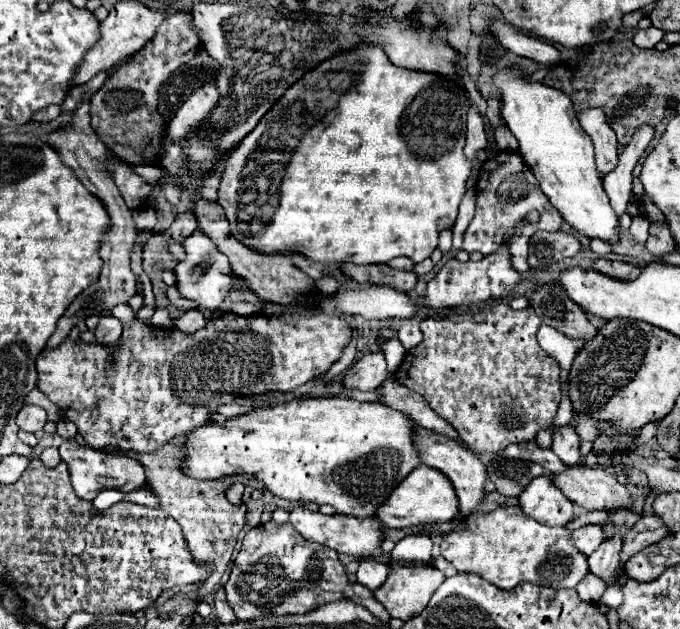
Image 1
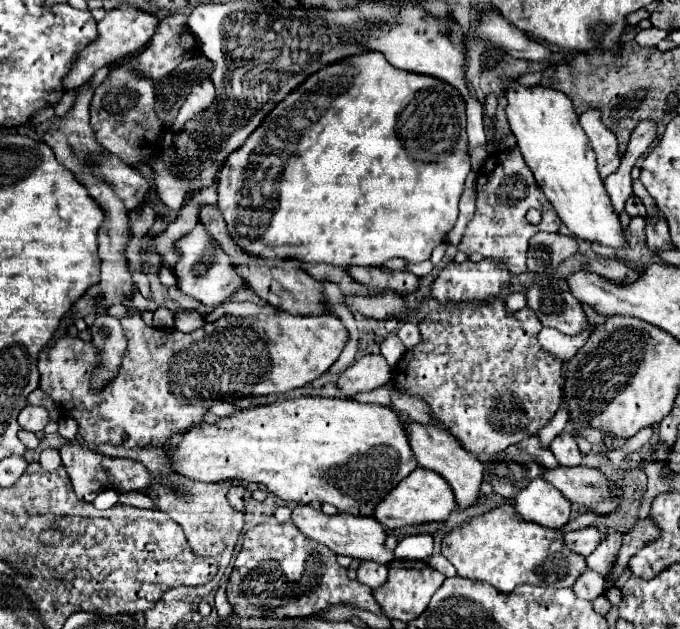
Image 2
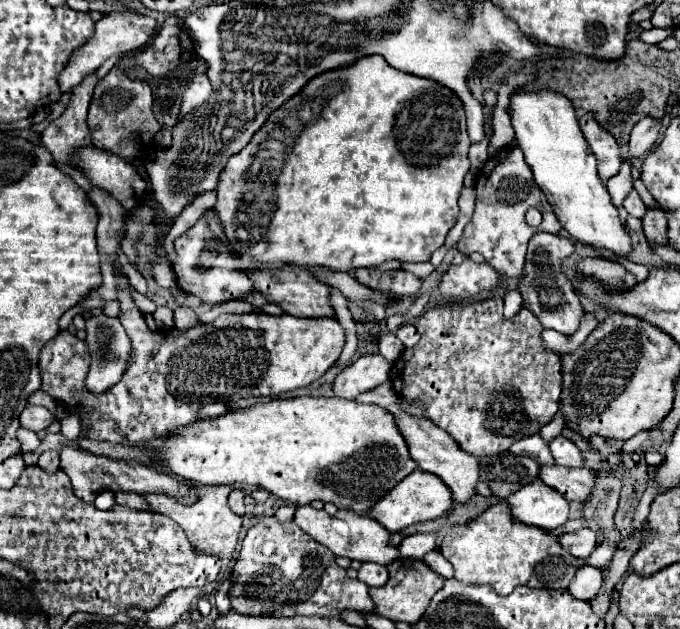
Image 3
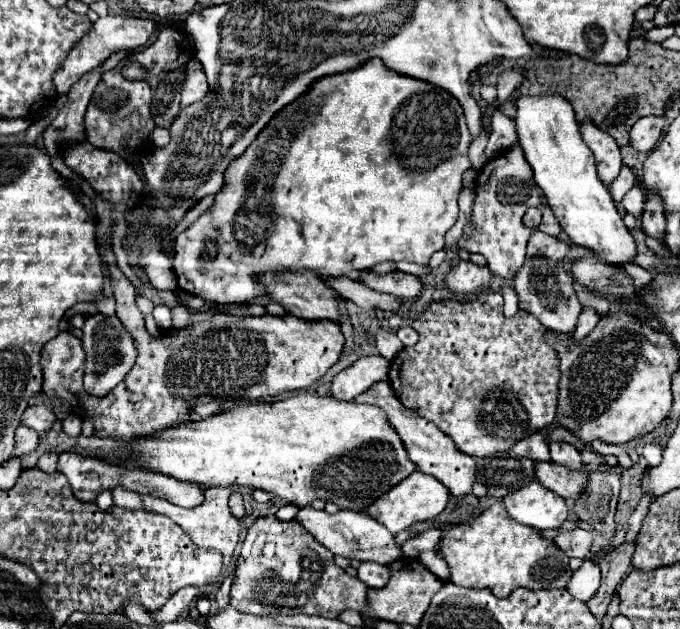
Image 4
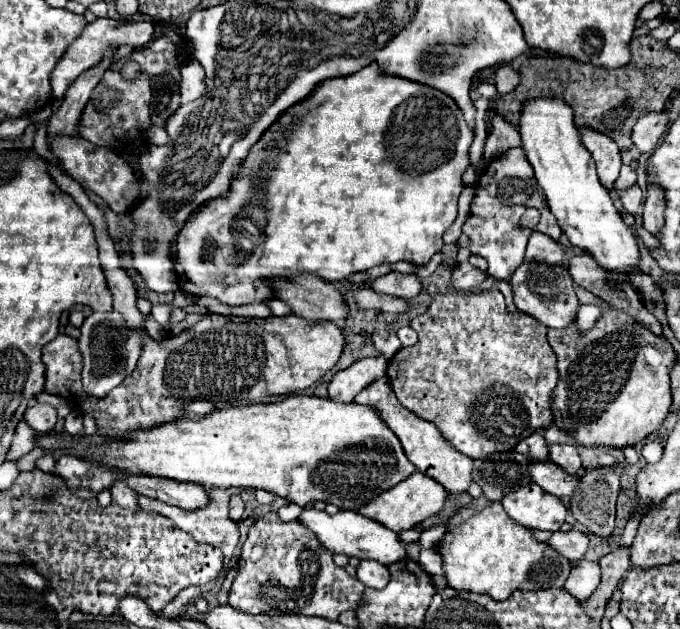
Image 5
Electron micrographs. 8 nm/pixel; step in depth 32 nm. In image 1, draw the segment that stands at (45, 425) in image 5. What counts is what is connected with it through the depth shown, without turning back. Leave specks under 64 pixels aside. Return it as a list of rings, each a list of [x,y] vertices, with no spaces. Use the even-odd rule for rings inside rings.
[[[24,406],[16,416],[16,424],[20,430],[36,434],[46,424],[46,412],[38,406]]]

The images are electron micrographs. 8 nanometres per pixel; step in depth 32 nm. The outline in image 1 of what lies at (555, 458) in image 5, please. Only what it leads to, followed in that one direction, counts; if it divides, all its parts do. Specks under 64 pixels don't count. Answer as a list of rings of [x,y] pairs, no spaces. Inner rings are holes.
[[[572,424],[558,426],[552,434],[552,452],[568,466],[580,464],[580,436]]]

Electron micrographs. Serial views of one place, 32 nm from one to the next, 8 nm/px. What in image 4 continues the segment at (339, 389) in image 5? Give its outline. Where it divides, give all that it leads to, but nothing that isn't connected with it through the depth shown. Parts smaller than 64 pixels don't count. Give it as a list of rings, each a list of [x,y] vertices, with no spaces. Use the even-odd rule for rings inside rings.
[[[364,356],[358,358],[352,366],[336,374],[332,380],[332,396],[338,400],[354,400],[360,392],[372,388],[380,380],[388,380],[390,362],[382,356]]]

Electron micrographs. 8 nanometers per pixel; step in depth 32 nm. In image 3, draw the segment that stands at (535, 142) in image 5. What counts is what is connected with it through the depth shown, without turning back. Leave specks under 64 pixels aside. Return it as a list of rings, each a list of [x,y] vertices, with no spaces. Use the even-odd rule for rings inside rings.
[[[516,88],[510,94],[508,114],[516,134],[516,144],[522,148],[536,184],[546,194],[546,200],[552,204],[568,234],[578,242],[614,250],[616,256],[626,256],[632,250],[630,236],[596,172],[596,158],[580,132],[572,102],[560,92],[520,92],[520,88]]]

